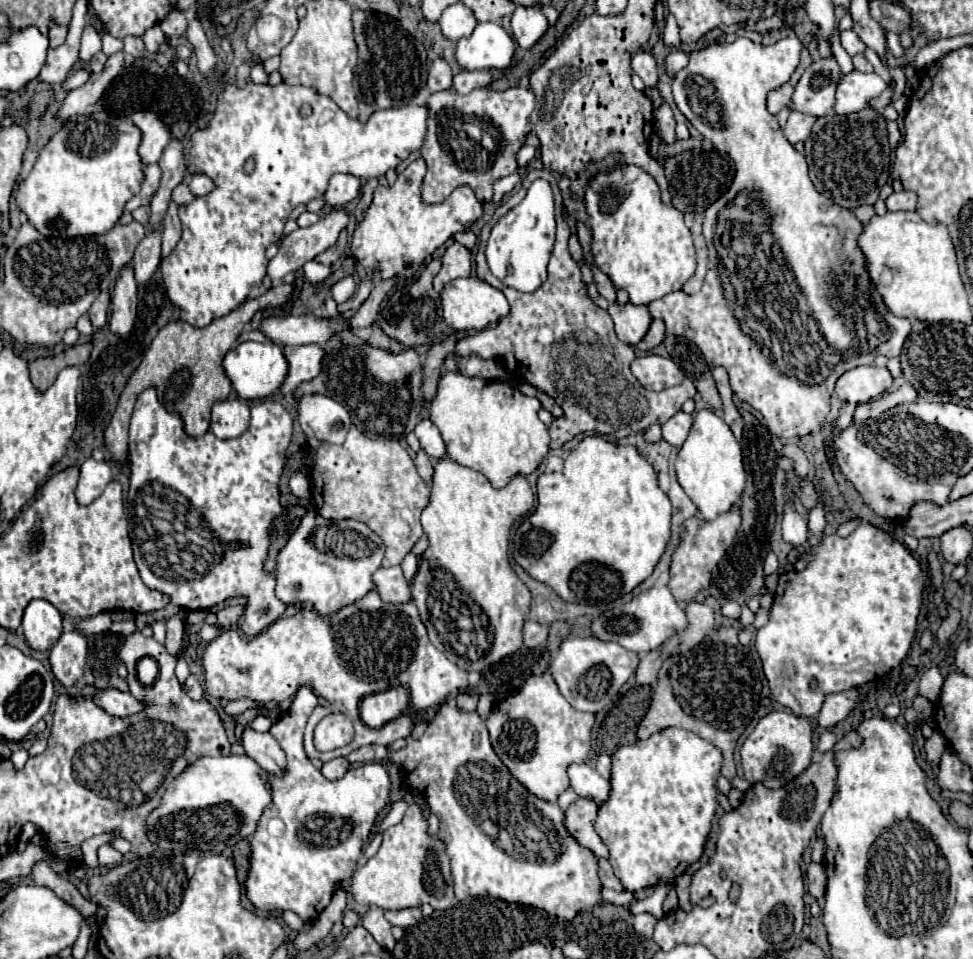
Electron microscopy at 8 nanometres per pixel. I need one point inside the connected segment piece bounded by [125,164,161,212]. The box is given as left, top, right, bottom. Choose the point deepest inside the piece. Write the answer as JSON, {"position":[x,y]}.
{"position":[150,183]}

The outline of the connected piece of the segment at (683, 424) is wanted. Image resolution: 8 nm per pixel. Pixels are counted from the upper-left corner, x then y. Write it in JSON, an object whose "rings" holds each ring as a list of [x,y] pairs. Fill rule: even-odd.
{"rings":[[[677,412],[675,416],[671,416],[661,428],[663,428],[663,440],[669,442],[671,446],[679,448],[683,446],[683,442],[687,440],[687,434],[691,430],[693,424],[693,416],[685,414],[685,412]]]}

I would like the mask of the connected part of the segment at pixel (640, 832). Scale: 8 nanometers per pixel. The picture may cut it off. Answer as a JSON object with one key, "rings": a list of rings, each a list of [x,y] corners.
{"rings":[[[663,728],[647,740],[637,740],[633,746],[621,746],[611,754],[611,792],[607,802],[599,806],[595,832],[609,850],[609,864],[623,888],[637,892],[647,886],[675,882],[703,854],[711,820],[717,810],[717,776],[723,756],[707,740],[681,728]]]}

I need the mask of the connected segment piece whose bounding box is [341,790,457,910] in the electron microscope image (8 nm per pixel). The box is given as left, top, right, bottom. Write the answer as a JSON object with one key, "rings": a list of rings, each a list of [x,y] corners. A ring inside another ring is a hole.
{"rings":[[[415,790],[405,794],[409,804],[405,818],[397,826],[387,828],[377,854],[363,866],[357,866],[351,880],[341,882],[343,890],[353,894],[357,904],[379,906],[383,910],[401,910],[423,904],[431,904],[435,910],[447,910],[457,904],[453,894],[449,856],[443,850],[443,842],[437,836],[427,834],[427,820],[421,816],[421,808],[417,804],[419,798],[421,794]]]}

